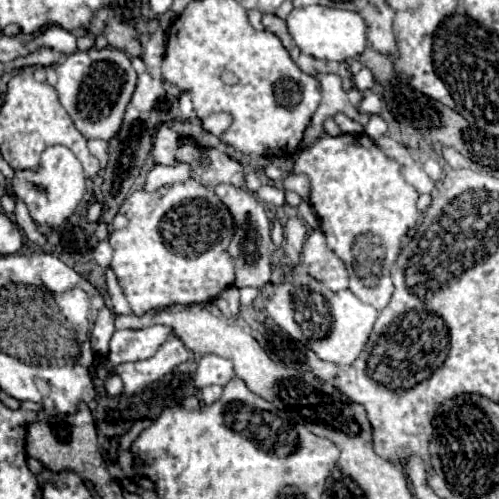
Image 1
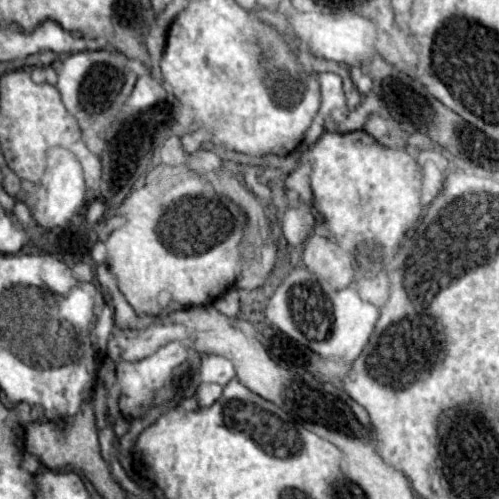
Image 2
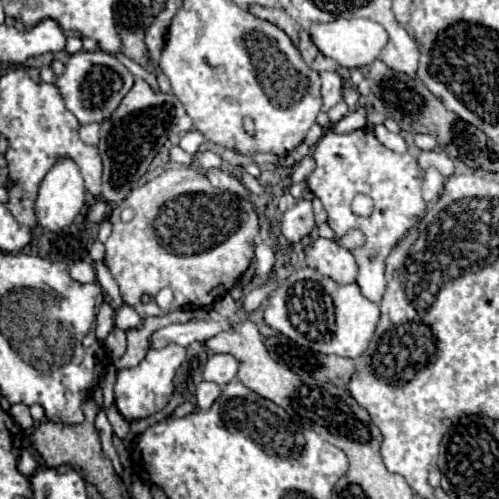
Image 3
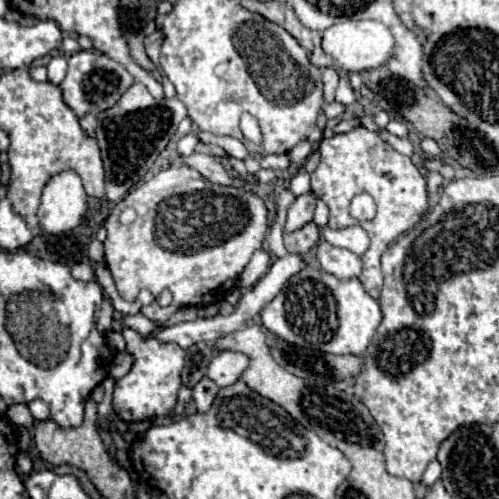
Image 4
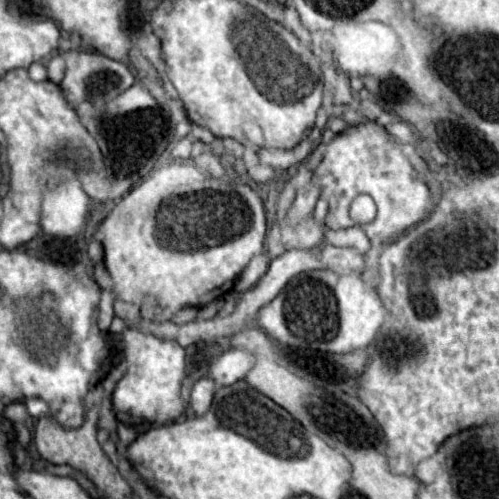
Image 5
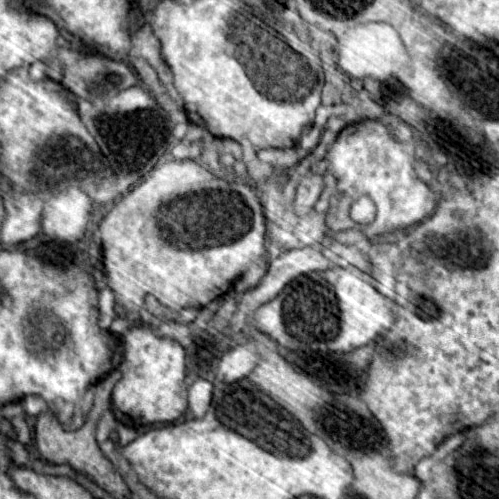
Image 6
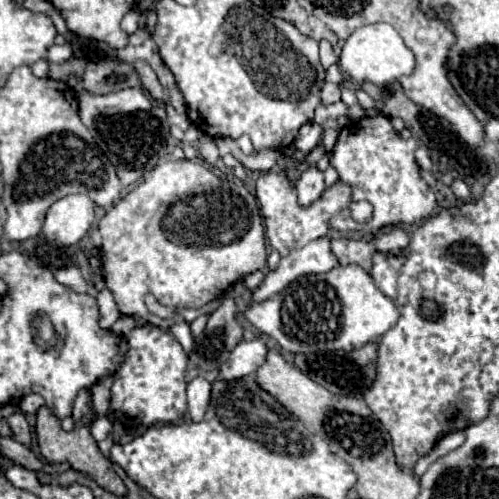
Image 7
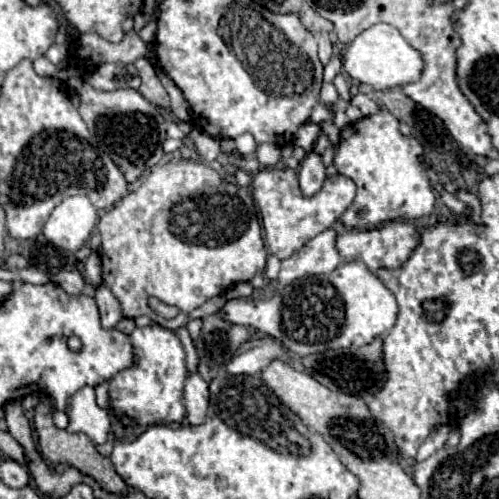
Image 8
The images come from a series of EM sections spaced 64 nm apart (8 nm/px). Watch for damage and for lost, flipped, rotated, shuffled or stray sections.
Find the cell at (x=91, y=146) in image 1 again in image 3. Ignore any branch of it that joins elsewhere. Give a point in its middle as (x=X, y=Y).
(x=89, y=133)

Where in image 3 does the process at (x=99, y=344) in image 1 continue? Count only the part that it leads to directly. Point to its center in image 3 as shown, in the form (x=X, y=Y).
(x=104, y=323)

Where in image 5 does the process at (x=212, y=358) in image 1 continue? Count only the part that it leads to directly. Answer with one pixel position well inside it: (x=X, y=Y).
(x=235, y=365)

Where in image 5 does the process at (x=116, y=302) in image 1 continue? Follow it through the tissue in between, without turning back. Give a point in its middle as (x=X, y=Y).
(x=160, y=330)

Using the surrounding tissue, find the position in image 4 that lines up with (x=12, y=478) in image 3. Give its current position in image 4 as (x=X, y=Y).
(x=12, y=478)

